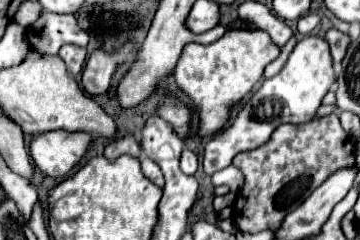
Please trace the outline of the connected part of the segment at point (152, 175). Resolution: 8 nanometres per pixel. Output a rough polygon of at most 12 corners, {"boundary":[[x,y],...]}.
{"boundary":[[147,156],[141,158],[143,174],[157,186],[163,186],[163,174]]}

